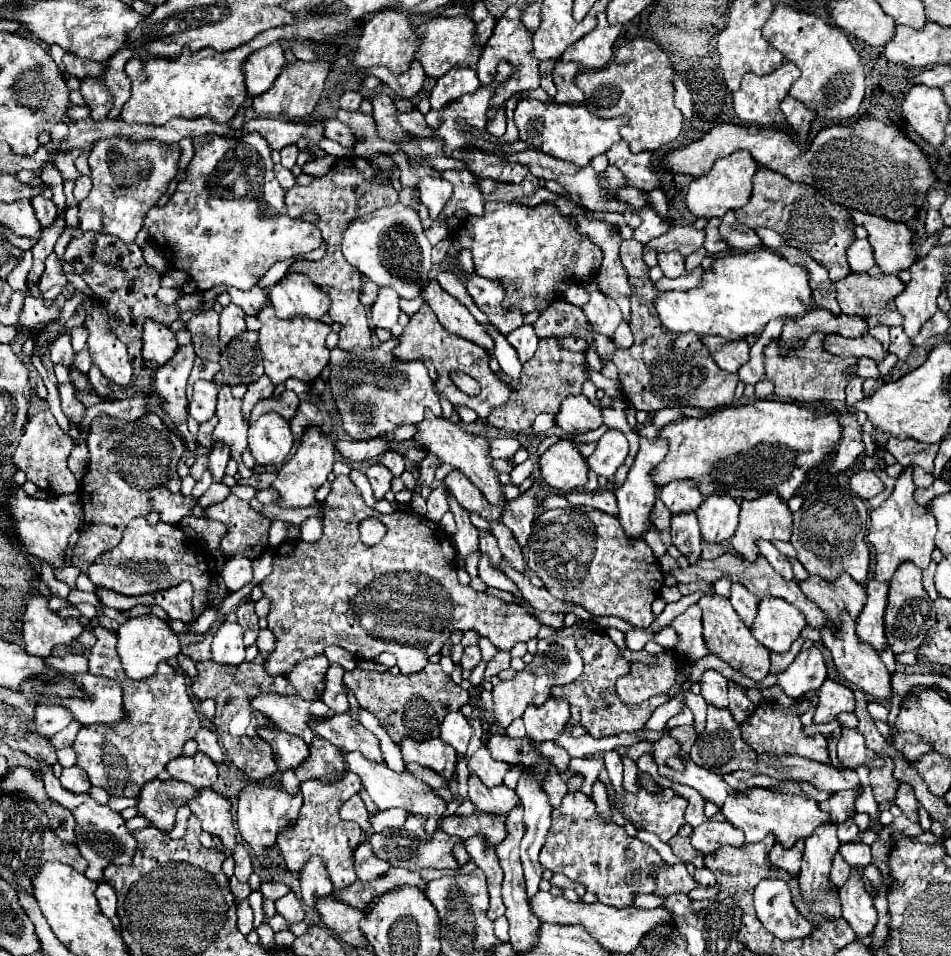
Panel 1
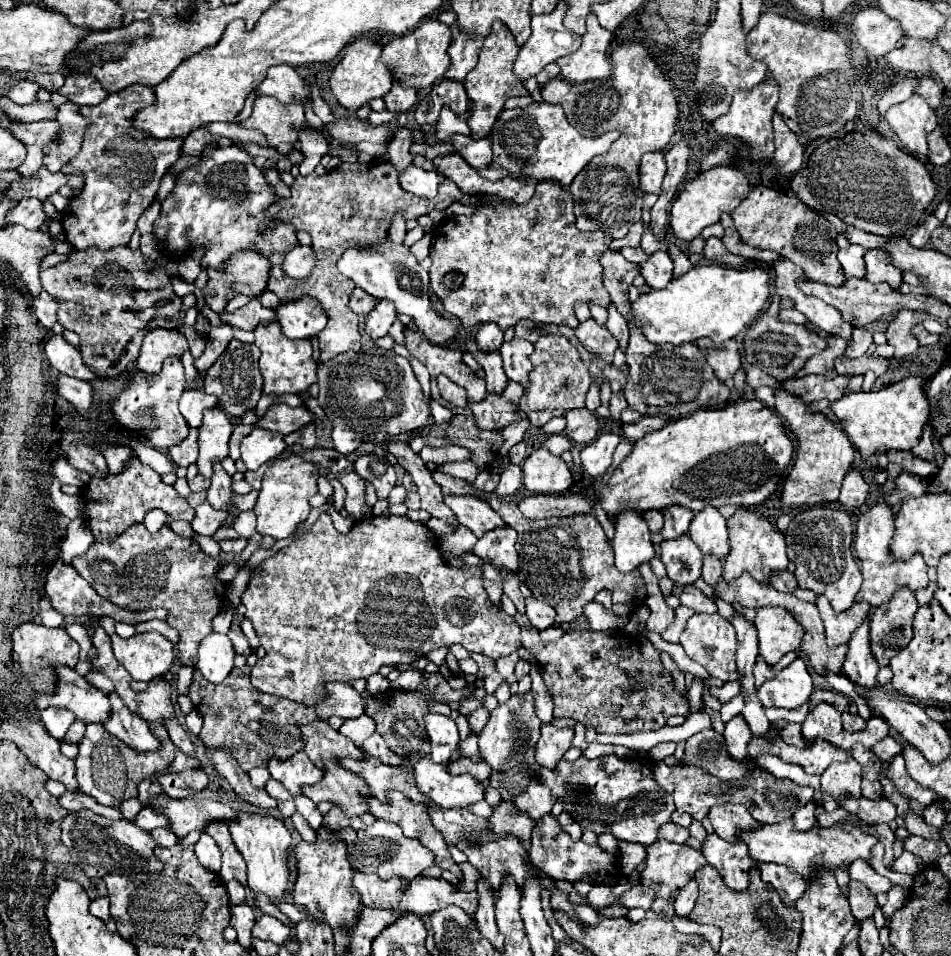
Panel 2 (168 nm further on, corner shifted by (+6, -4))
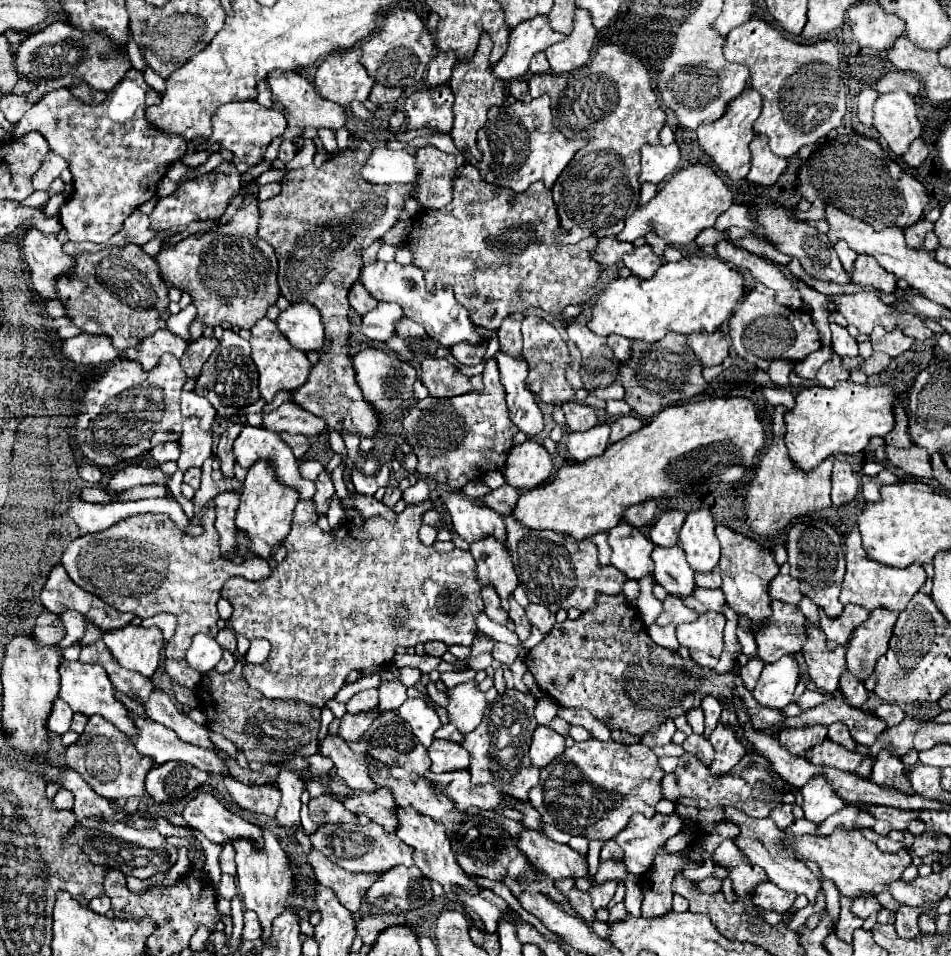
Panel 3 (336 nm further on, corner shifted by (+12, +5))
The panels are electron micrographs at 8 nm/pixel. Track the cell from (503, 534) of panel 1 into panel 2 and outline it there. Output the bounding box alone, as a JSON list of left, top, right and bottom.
[500,571,524,613]

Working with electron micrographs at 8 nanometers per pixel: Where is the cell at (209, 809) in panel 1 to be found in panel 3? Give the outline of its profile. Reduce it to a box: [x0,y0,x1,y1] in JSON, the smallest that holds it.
[220,844,236,876]

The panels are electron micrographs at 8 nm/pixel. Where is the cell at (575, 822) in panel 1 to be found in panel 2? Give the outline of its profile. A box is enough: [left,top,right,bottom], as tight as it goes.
[530,813,624,885]

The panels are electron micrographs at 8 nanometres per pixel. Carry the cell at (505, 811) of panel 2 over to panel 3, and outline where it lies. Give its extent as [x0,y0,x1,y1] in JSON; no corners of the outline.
[518,830,588,878]

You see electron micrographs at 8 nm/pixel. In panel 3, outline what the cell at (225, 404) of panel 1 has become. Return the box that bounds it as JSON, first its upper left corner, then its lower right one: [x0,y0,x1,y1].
[176,418,214,472]

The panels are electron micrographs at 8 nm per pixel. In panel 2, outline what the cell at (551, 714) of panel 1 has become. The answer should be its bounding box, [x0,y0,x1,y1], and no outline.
[534,723,574,769]

